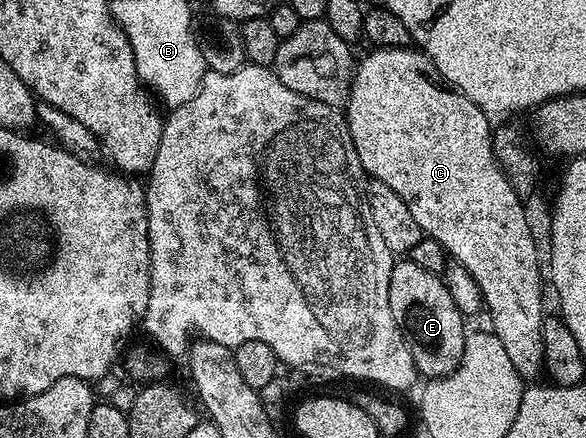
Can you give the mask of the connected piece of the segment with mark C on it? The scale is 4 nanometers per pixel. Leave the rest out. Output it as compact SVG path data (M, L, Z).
M372 47L371 53L364 60L360 59L355 66L355 77L351 80L351 92L347 95L345 105L345 119L349 133L349 144L353 149L353 156L359 159L359 164L368 172L371 180L379 180L409 206L409 214L417 218L417 226L422 232L431 236L449 253L458 263L463 264L469 270L469 274L477 282L477 286L483 295L486 315L491 315L490 331L494 332L497 338L501 338L501 346L509 353L509 362L513 362L513 370L524 382L535 382L544 375L543 366L543 292L539 289L539 248L535 245L535 236L531 233L531 224L527 221L527 212L523 209L524 201L513 190L511 181L507 179L507 173L499 165L499 158L495 150L493 139L493 127L489 121L488 113L475 105L472 100L465 98L454 88L441 82L441 77L435 71L435 67L427 59L424 52L414 47L405 48L377 48Z

